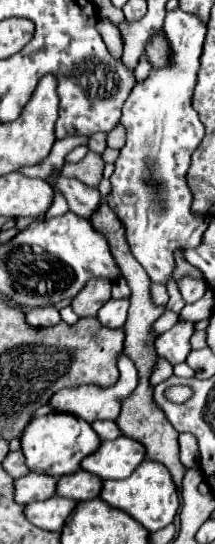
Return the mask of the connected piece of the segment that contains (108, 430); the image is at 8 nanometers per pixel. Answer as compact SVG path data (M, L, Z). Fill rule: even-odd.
M104 420L102 422L94 422L92 428L94 428L94 432L98 434L100 440L112 440L112 438L120 436L120 430L118 430L118 426L114 422L104 422Z

